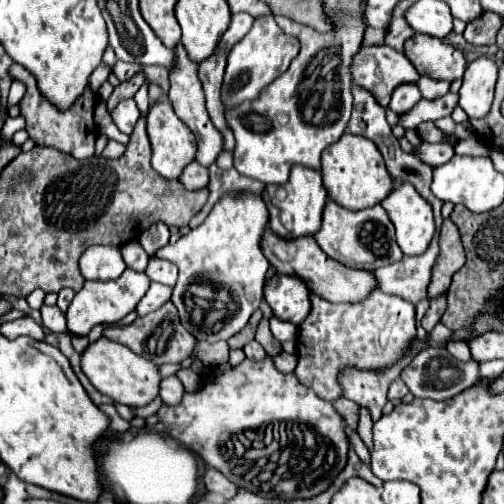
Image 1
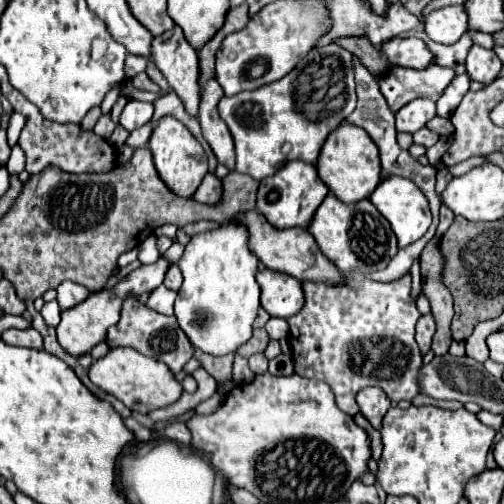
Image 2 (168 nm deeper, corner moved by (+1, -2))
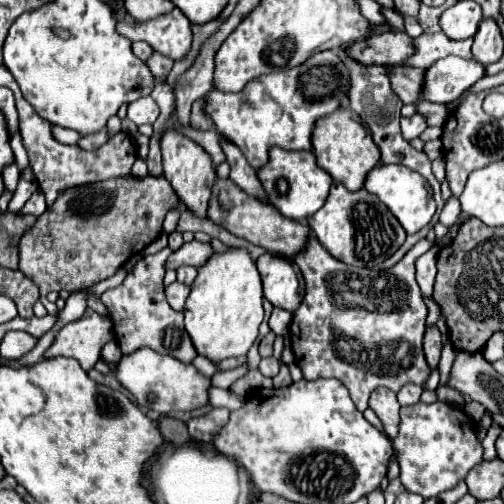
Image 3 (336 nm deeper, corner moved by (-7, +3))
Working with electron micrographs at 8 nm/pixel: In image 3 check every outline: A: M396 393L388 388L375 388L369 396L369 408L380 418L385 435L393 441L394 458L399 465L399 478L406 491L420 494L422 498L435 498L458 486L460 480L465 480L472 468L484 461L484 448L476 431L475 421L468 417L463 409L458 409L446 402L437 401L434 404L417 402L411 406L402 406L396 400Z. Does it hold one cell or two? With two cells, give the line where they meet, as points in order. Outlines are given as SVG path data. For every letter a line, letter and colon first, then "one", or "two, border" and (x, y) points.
A: two, border (400, 406), (398, 410), (398, 430), (391, 439)

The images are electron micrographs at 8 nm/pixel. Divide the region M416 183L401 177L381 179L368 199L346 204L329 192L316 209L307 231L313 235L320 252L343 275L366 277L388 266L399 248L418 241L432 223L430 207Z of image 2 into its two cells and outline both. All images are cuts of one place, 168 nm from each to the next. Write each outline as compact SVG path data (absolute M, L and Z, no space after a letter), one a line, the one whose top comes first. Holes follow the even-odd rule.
M388 176L381 179L376 190L368 197L370 202L376 206L381 215L391 225L392 231L396 234L399 248L407 247L418 241L428 231L432 223L430 207L424 193L416 183L401 177Z
M329 192L320 208L316 209L307 231L313 235L320 252L343 275L366 277L369 273L385 269L399 251L391 225L369 199L346 204Z

